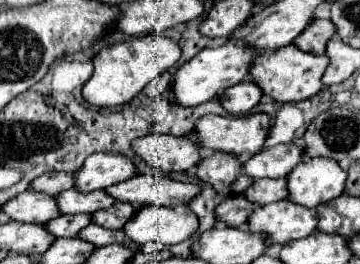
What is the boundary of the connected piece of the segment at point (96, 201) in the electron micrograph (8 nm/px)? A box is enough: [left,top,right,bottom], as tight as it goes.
[56,188,116,214]

